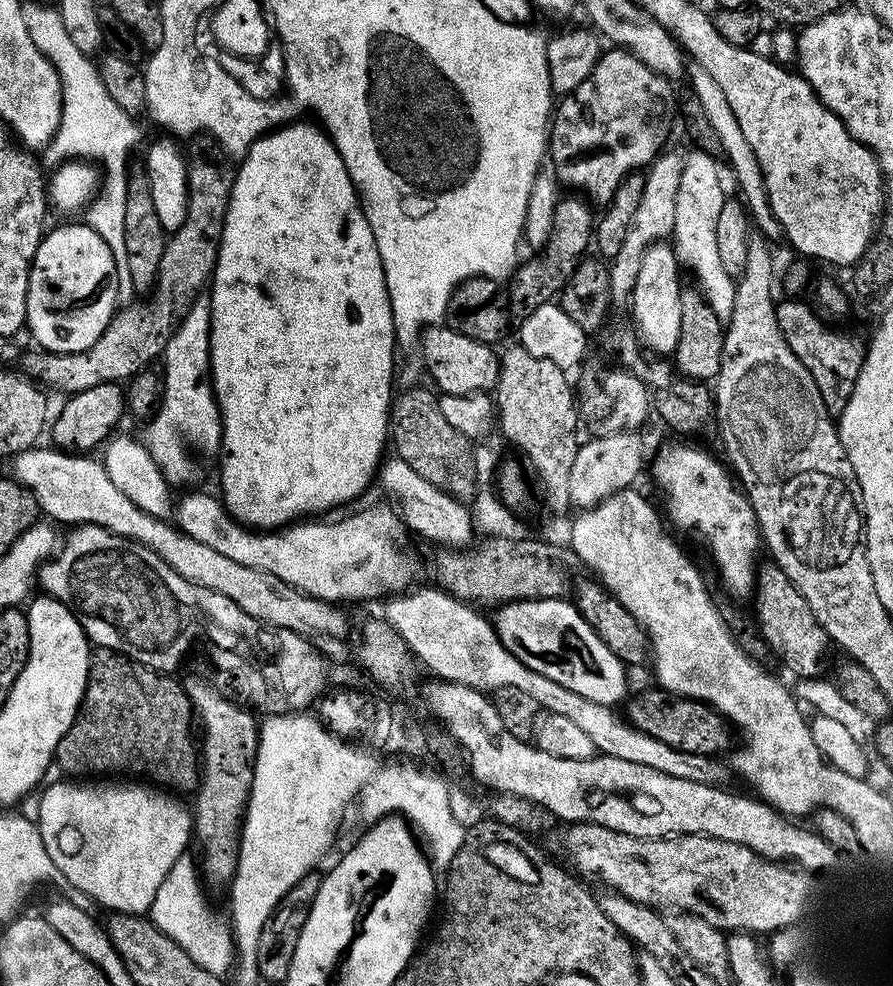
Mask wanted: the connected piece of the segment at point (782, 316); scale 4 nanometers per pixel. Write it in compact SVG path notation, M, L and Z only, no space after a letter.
M784 298L777 303L775 318L778 321L778 328L794 356L806 366L814 378L828 413L833 418L838 418L854 392L854 384L867 352L867 339L856 332L831 330L808 305L802 302L804 301L798 298Z

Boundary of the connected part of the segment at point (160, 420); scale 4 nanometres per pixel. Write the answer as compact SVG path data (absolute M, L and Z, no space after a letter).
M197 299L195 305L189 308L187 314L183 316L179 324L176 326L175 334L170 338L170 342L164 348L164 355L162 357L162 365L164 364L164 372L162 371L162 379L164 381L164 398L160 402L159 408L156 410L156 415L151 420L147 421L148 428L142 435L142 443L151 456L156 459L156 464L164 471L165 476L173 485L188 484L196 476L196 464L192 461L192 456L188 453L188 448L197 448L200 452L212 452L212 454L219 453L220 441L222 440L222 426L220 425L220 407L216 404L216 395L212 389L212 367L210 366L210 314L212 313L211 303L207 299Z

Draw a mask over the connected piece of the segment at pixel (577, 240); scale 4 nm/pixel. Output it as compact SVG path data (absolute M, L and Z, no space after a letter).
M564 194L559 197L554 206L553 226L550 228L549 240L546 242L542 254L537 255L537 260L528 260L519 265L516 271L512 273L506 284L508 294L508 314L513 321L519 322L525 320L538 306L549 303L553 299L552 292L559 293L567 285L568 279L574 274L574 270L579 266L581 260L585 259L584 252L594 240L594 211L593 205L589 203L583 195Z

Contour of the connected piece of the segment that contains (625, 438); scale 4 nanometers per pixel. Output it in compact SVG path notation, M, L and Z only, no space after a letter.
M621 430L599 435L593 440L583 441L578 454L574 454L574 466L570 469L568 502L573 509L576 507L576 510L594 508L616 492L621 492L623 488L633 487L637 483L635 480L640 476L640 467L644 464L644 444L640 441L639 431Z

